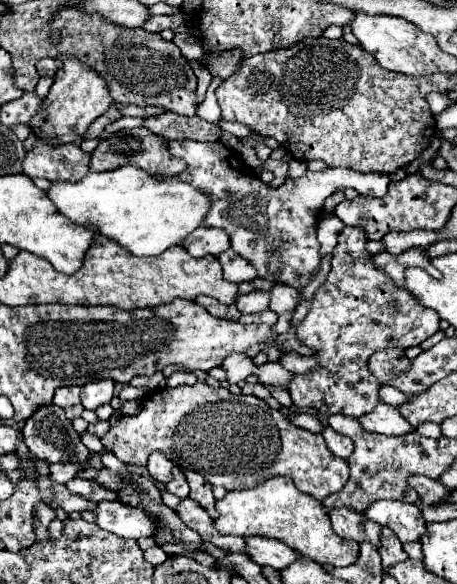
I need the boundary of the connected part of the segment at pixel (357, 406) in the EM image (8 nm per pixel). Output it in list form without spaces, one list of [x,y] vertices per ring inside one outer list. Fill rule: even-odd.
[[[344,226],[330,258],[332,270],[314,294],[308,316],[296,328],[298,338],[316,352],[318,364],[306,374],[294,374],[290,380],[288,390],[294,406],[310,406],[326,416],[344,414],[360,418],[380,404],[378,390],[382,384],[368,370],[368,358],[390,346],[402,350],[418,346],[438,332],[438,314],[426,310],[406,288],[396,288],[386,278],[386,272],[372,264],[366,242],[362,228]]]

